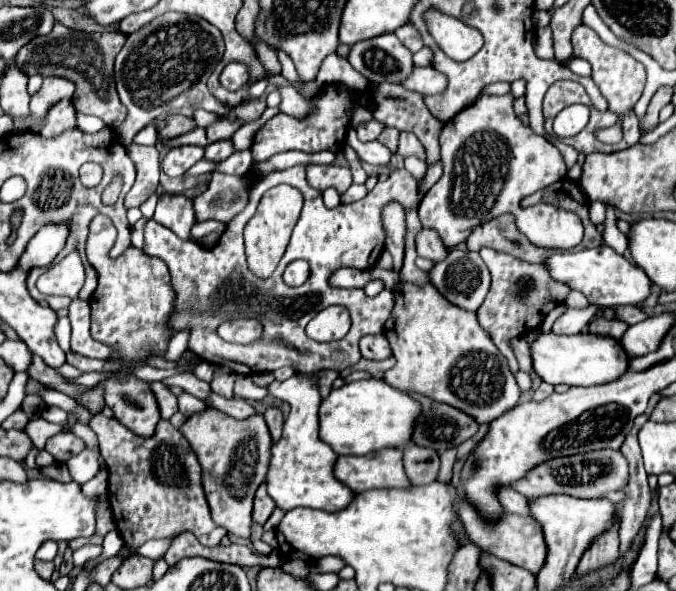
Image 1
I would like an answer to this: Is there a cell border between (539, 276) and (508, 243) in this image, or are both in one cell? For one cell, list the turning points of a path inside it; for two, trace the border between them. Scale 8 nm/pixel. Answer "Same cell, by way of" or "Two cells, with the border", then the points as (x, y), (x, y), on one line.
Two cells, with the border (479, 252), (481, 249), (491, 248), (495, 251), (513, 255), (517, 259), (527, 261), (527, 263), (544, 264)

